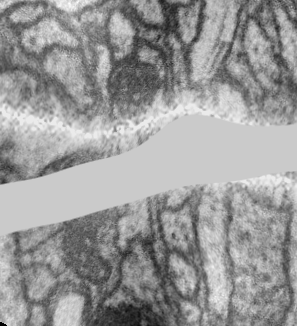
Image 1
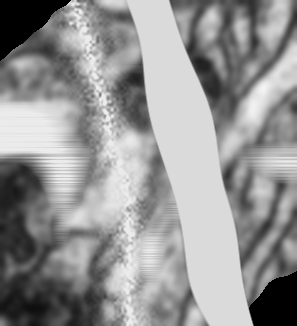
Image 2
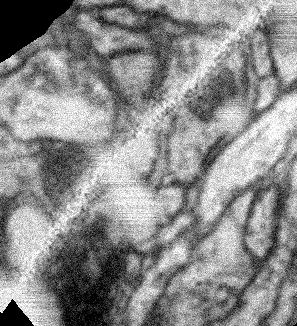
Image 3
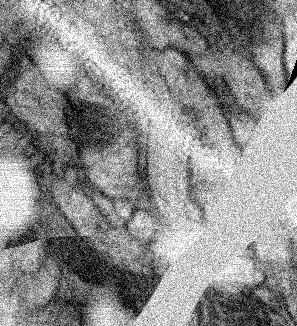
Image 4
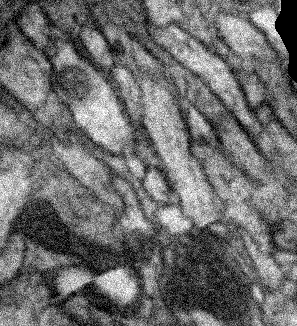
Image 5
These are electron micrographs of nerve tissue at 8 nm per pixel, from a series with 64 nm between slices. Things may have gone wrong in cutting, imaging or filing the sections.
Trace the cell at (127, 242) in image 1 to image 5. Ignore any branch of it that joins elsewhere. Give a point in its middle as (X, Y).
(79, 160)

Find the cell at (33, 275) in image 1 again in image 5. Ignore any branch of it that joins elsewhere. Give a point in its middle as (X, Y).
(21, 292)

